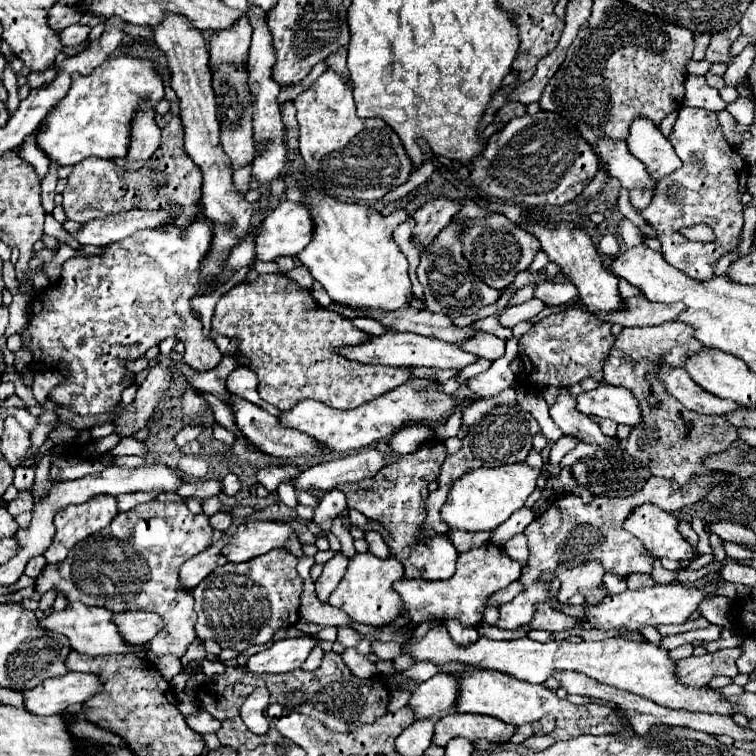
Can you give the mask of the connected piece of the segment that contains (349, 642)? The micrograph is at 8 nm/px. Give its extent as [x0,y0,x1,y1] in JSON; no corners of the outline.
[337,626,366,648]

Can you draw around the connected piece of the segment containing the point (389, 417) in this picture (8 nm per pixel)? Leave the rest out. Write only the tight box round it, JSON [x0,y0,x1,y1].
[279,380,457,452]

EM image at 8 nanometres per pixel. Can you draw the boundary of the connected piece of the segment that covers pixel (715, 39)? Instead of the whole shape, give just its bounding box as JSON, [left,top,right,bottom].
[707,24,741,62]

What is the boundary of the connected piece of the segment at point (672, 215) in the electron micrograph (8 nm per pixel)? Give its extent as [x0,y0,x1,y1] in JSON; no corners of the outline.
[637,106,749,280]

